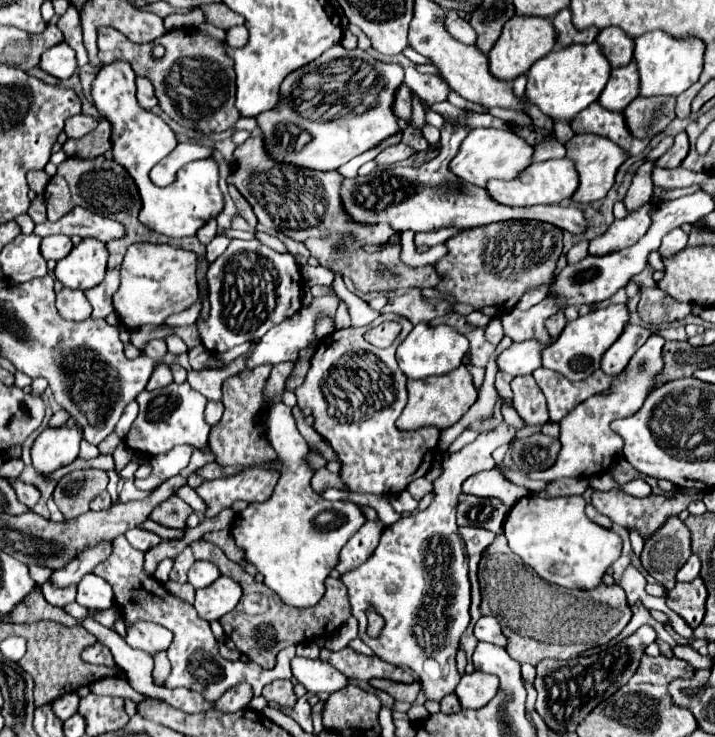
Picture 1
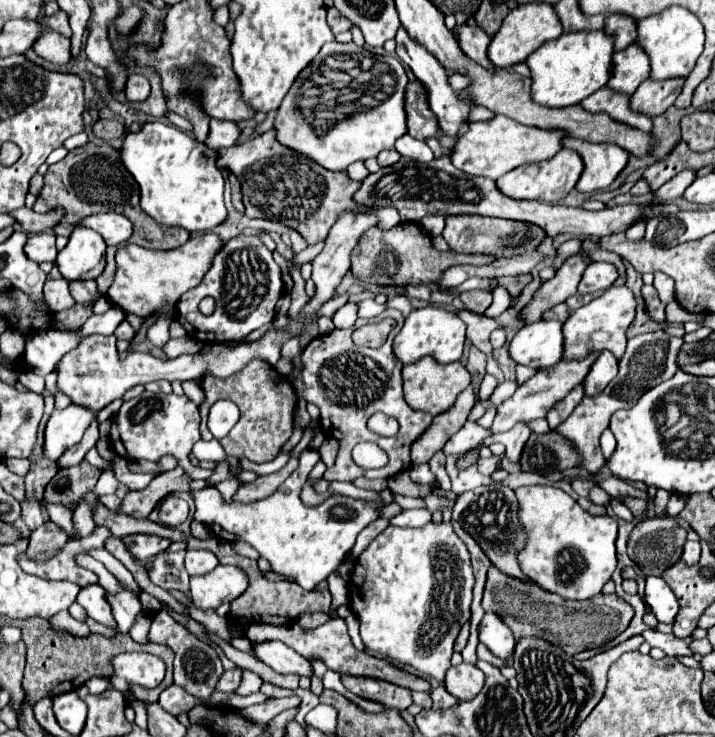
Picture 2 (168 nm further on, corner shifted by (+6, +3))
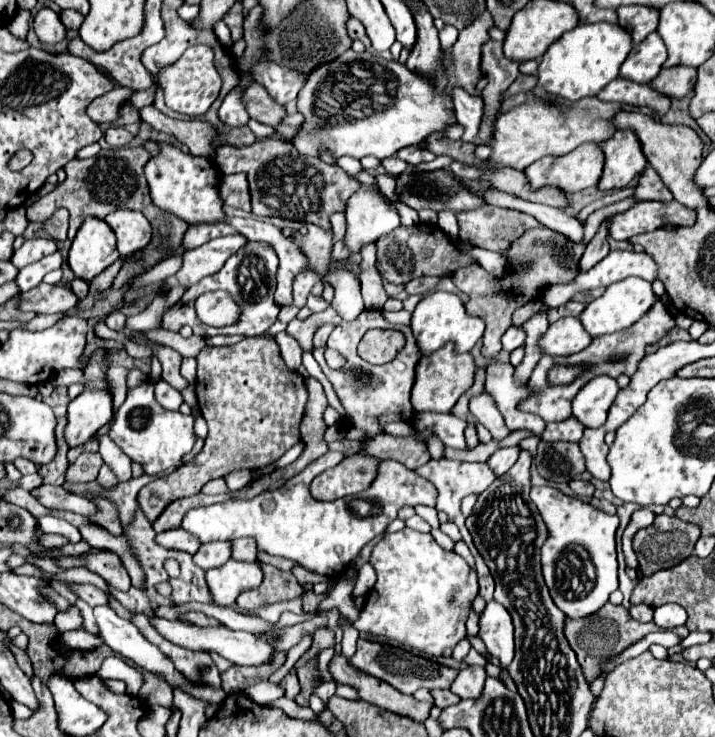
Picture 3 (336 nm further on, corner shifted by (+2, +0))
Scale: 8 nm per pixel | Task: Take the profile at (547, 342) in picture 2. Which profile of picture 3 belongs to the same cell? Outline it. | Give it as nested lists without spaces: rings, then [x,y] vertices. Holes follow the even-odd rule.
[[[561,318],[549,324],[547,332],[539,338],[539,350],[543,356],[571,356],[587,348],[591,338],[583,330],[579,318]]]

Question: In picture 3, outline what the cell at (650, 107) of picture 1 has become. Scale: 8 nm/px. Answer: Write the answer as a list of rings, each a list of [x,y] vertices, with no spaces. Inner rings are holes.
[[[667,68],[667,70],[661,70],[659,76],[649,86],[655,92],[675,100],[675,98],[687,96],[693,90],[695,76],[697,76],[695,68],[693,70],[691,68]]]

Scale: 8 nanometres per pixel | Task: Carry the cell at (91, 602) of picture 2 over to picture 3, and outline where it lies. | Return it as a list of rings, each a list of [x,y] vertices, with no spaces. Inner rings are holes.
[[[95,606],[95,620],[97,620],[97,626],[99,626],[99,636],[103,638],[103,642],[105,642],[113,652],[121,654],[123,658],[133,660],[137,666],[141,666],[141,668],[145,668],[145,670],[151,670],[151,672],[161,674],[173,688],[179,686],[179,688],[191,692],[195,698],[203,698],[203,700],[207,700],[207,702],[211,702],[211,704],[219,704],[219,702],[223,702],[223,700],[227,698],[227,694],[225,694],[221,688],[219,688],[219,690],[211,690],[211,688],[207,688],[207,686],[195,686],[195,684],[189,684],[187,680],[183,680],[183,676],[179,676],[179,672],[175,670],[173,662],[171,662],[159,648],[155,648],[153,644],[149,644],[149,642],[143,638],[143,634],[139,634],[139,630],[137,630],[137,626],[135,626],[133,622],[121,620],[121,618],[115,614],[113,608],[109,608],[109,606]]]

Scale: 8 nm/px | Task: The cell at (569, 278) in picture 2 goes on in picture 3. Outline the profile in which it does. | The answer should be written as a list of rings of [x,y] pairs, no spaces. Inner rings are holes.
[[[607,222],[599,226],[597,236],[587,244],[585,254],[579,260],[579,272],[593,268],[597,262],[601,262],[609,254],[609,244],[607,244]]]

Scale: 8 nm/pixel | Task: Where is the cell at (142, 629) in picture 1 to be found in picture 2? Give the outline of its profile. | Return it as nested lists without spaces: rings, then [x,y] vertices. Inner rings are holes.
[[[121,591],[121,593],[105,593],[105,597],[113,609],[119,631],[129,633],[131,625],[135,623],[135,617],[143,611],[137,595],[133,595],[131,591]]]

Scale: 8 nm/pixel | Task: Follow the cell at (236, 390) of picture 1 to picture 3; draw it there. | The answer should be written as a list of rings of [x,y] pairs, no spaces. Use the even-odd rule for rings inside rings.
[[[259,336],[259,338],[245,338],[233,346],[205,346],[197,356],[197,364],[199,366],[197,366],[195,392],[199,400],[199,410],[209,426],[209,436],[205,440],[203,450],[189,464],[183,464],[171,474],[161,476],[141,488],[137,502],[149,522],[155,522],[157,516],[165,510],[165,506],[171,504],[173,500],[199,494],[199,490],[209,480],[227,476],[233,470],[243,470],[243,468],[253,470],[253,468],[269,466],[301,440],[299,424],[301,424],[305,402],[307,402],[305,380],[301,374],[287,370],[279,354],[279,348],[273,340],[269,340],[267,336]]]

